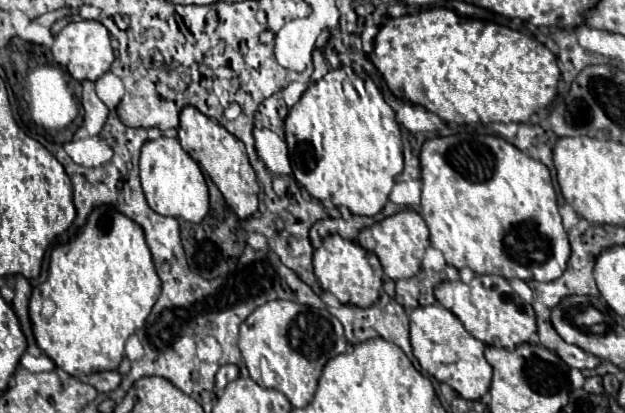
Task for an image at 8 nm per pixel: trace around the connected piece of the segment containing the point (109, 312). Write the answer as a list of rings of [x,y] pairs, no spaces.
[[[98,206],[72,242],[52,250],[48,280],[38,286],[38,292],[34,288],[31,294],[28,310],[36,344],[56,368],[74,378],[84,378],[98,370],[116,370],[124,358],[126,340],[144,326],[158,296],[160,278],[154,270],[142,228],[112,206]]]

